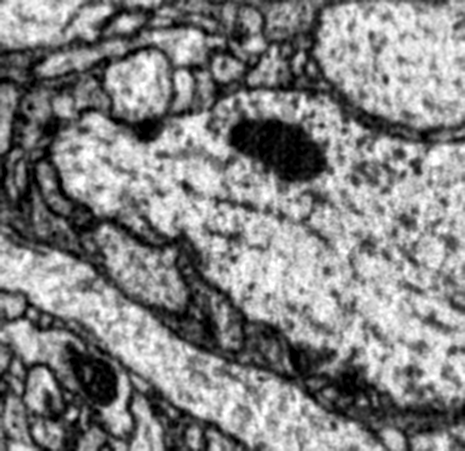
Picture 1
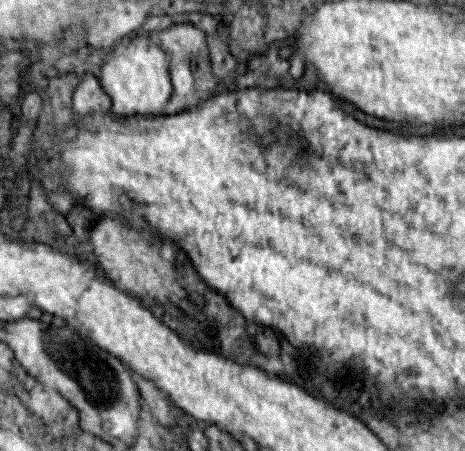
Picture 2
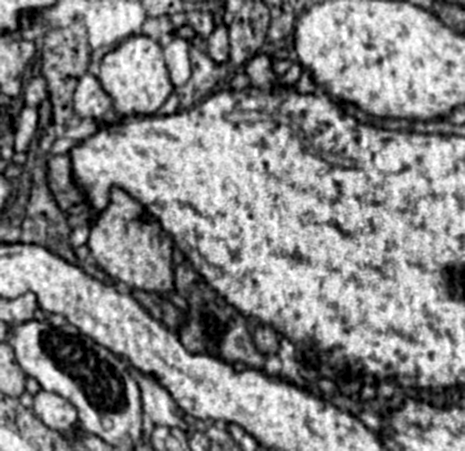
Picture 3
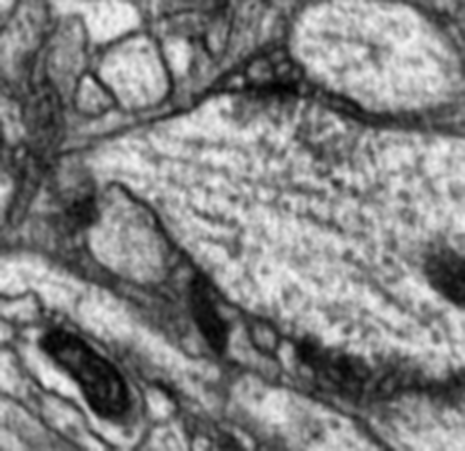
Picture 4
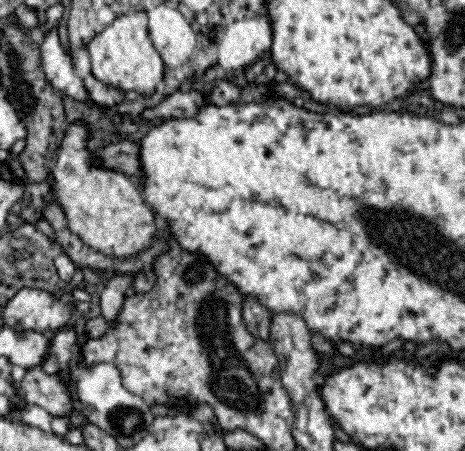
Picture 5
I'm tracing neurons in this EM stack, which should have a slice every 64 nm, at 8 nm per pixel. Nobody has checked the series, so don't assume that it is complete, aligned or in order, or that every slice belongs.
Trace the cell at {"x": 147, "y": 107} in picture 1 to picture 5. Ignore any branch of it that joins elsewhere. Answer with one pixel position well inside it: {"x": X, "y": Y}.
{"x": 123, "y": 56}

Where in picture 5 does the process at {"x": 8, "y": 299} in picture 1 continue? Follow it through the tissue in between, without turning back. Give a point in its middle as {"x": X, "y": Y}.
{"x": 30, "y": 310}

